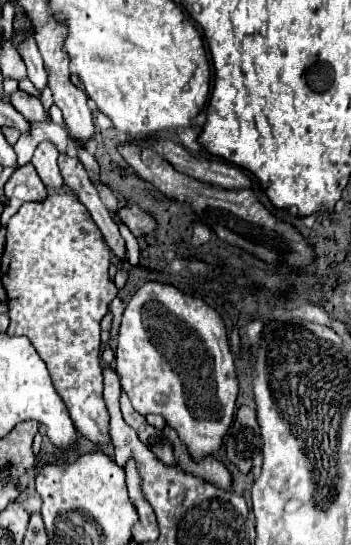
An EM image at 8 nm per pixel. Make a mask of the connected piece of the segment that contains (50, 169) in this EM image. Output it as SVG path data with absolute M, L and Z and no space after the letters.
M41 142L31 160L31 164L35 166L43 184L51 190L59 190L65 184L63 176L59 172L59 166L57 166L57 156L59 156L59 152L57 152L57 148L53 148L53 144Z

